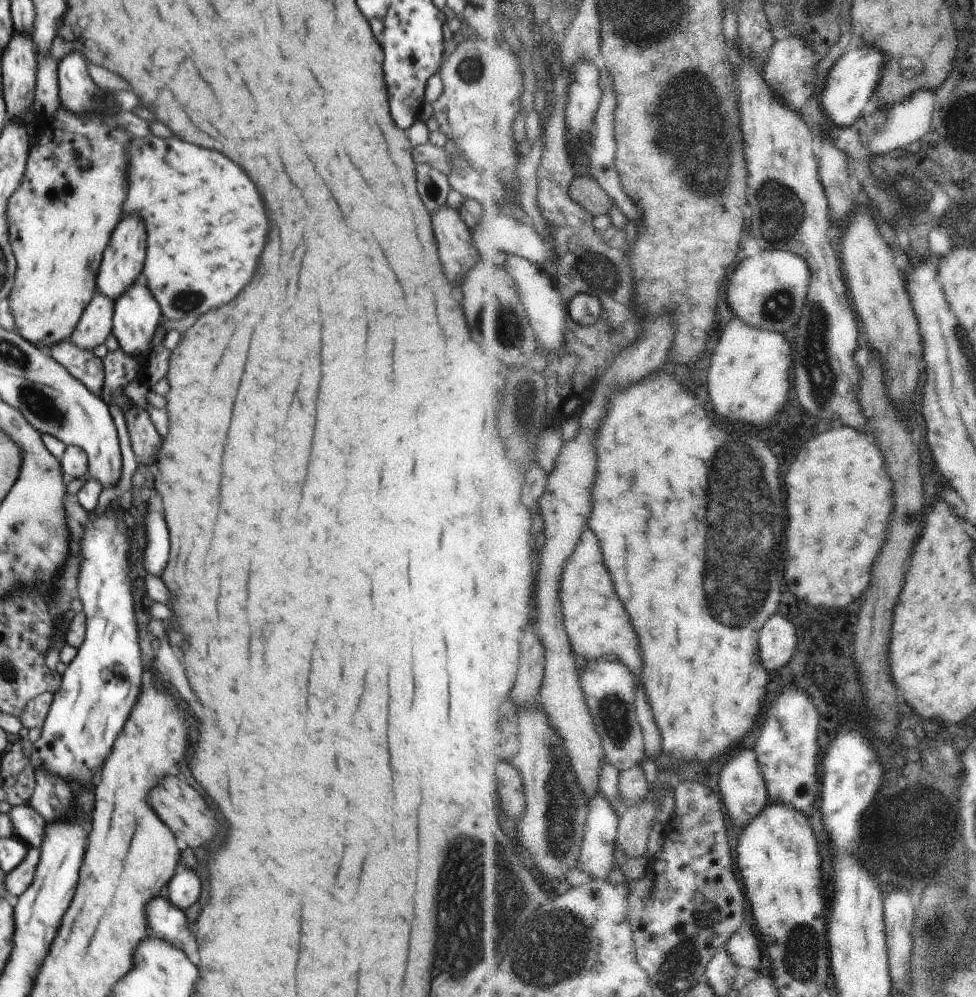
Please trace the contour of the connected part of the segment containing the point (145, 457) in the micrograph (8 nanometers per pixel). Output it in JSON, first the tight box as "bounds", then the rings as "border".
{"bounds":[124,402,162,466],"border":[[[134,402],[124,406],[126,427],[130,433],[134,455],[140,458],[140,464],[144,464],[144,466],[154,464],[156,456],[158,456],[158,448],[162,444],[162,438],[155,430],[146,410]]]}

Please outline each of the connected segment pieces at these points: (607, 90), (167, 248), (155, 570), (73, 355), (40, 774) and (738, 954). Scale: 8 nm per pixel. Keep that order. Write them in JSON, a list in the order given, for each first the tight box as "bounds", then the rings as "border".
[{"bounds":[590,62,642,226],"border":[[[602,62],[603,74],[601,76],[601,83],[603,84],[604,99],[599,109],[598,115],[595,118],[596,131],[594,134],[594,141],[590,151],[591,158],[591,175],[593,175],[602,184],[602,187],[608,192],[616,204],[622,209],[623,213],[634,220],[638,226],[642,224],[642,212],[638,210],[636,202],[628,196],[628,192],[624,190],[624,184],[622,184],[622,176],[618,172],[618,166],[616,166],[616,152],[618,152],[618,144],[616,144],[616,128],[614,128],[614,112],[616,112],[616,106],[618,106],[618,98],[616,98],[616,90],[614,90],[614,78],[612,78],[611,71]]]},{"bounds":[124,133,270,320],"border":[[[151,133],[145,138],[132,138],[131,148],[129,149],[129,174],[128,196],[126,196],[124,212],[138,212],[146,220],[148,248],[145,251],[145,264],[143,265],[141,279],[147,284],[147,288],[158,302],[163,318],[180,320],[182,318],[182,310],[186,314],[188,312],[192,314],[192,308],[194,308],[194,318],[198,318],[198,316],[206,314],[208,310],[220,308],[220,306],[228,304],[232,298],[236,298],[236,294],[240,294],[242,288],[252,280],[252,274],[258,268],[258,260],[260,260],[260,254],[262,254],[262,250],[266,246],[266,238],[268,238],[268,230],[270,230],[268,212],[266,212],[266,208],[262,204],[260,192],[254,186],[254,182],[246,176],[246,172],[242,172],[242,168],[238,164],[234,164],[232,160],[228,160],[220,152],[188,144],[188,142],[180,140],[180,138],[168,138],[168,140],[166,138],[158,138],[158,136],[154,136]]]},{"bounds":[144,510,168,576],"border":[[[148,510],[146,514],[146,548],[144,548],[144,568],[154,576],[162,576],[168,562],[168,530],[162,514]]]},{"bounds":[46,338,105,398],"border":[[[68,338],[66,341],[50,345],[46,352],[55,362],[64,366],[73,378],[101,398],[105,375],[101,359],[97,358],[92,350],[80,349]]]},{"bounds":[28,767,72,825],"border":[[[43,767],[35,770],[34,777],[35,788],[28,804],[44,818],[47,825],[60,817],[60,812],[64,812],[64,808],[72,802],[72,790],[65,779],[45,771]]]},{"bounds":[727,925,764,970],"border":[[[744,925],[727,946],[734,963],[740,968],[760,970],[764,958],[762,936],[758,936],[750,926]]]}]

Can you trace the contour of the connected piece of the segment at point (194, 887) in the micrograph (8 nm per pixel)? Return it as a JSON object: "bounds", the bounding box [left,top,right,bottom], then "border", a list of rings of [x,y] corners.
{"bounds":[168,870,202,910],"border":[[[182,870],[182,872],[178,872],[178,874],[170,880],[170,884],[168,884],[168,900],[170,900],[174,906],[182,908],[182,910],[186,910],[186,908],[190,908],[194,902],[198,902],[200,894],[202,894],[202,880],[200,880],[200,876],[198,876],[196,872],[192,872],[192,870]]]}

